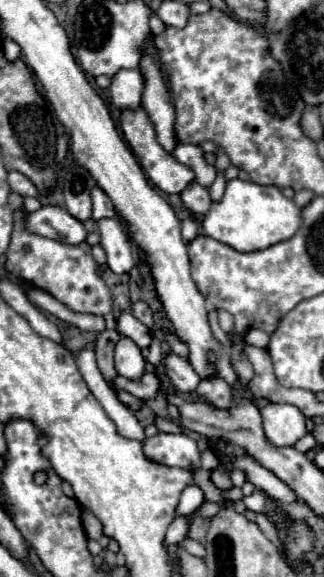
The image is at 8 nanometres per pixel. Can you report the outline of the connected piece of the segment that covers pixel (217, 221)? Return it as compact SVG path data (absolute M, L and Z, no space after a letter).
M232 179L226 185L226 193L220 203L204 215L202 235L208 235L236 251L260 251L280 241L290 239L300 229L300 207L282 195L278 187L264 187L252 181Z

